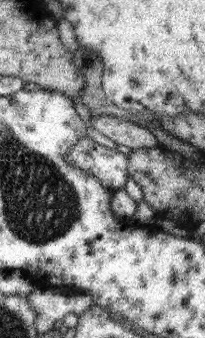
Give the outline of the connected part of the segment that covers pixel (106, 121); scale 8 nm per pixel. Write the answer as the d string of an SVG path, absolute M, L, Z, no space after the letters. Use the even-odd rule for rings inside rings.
M112 115L91 117L88 120L96 132L112 140L117 146L124 145L130 149L150 149L159 147L154 134L133 121Z

